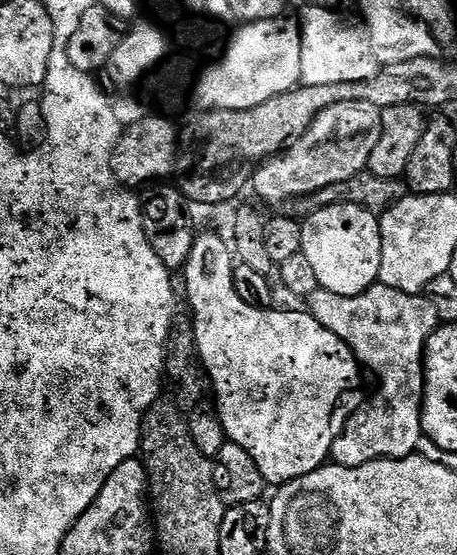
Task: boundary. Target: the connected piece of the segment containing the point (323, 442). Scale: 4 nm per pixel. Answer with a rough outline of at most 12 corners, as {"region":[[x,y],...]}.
{"region":[[199,232],[184,266],[227,442],[267,486],[330,461],[358,356],[308,311],[248,307]]}

